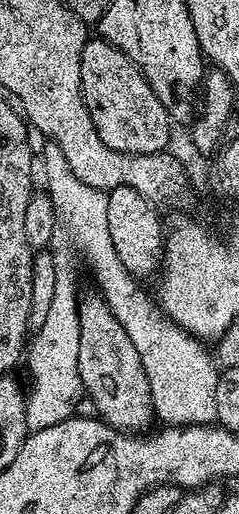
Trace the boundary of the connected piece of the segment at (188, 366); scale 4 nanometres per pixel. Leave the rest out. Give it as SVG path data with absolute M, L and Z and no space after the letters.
M51 143L45 146L44 181L48 184L46 192L56 209L56 226L52 237L56 259L56 282L54 299L50 307L43 310L44 322L37 333L35 330L30 341L30 352L26 357L26 365L28 361L33 377L32 393L30 389L26 411L29 430L54 427L54 423L62 423L70 416L70 339L80 336L78 293L72 290L72 245L84 256L84 261L88 264L97 287L100 288L97 289L99 296L104 298L110 311L114 311L114 319L122 323L130 343L134 343L138 351L138 359L142 359L146 379L150 379L155 420L164 421L160 423L168 427L213 424L218 411L218 379L221 375L213 354L209 350L208 353L204 350L207 349L205 342L199 337L187 333L170 318L157 311L153 302L149 298L148 302L143 291L136 286L139 285L137 278L130 276L126 267L122 267L118 251L114 251L114 243L110 239L110 227L106 224L107 192L82 183L82 179L78 179L78 175L74 175L74 171L70 169L66 155L62 155L58 146Z

